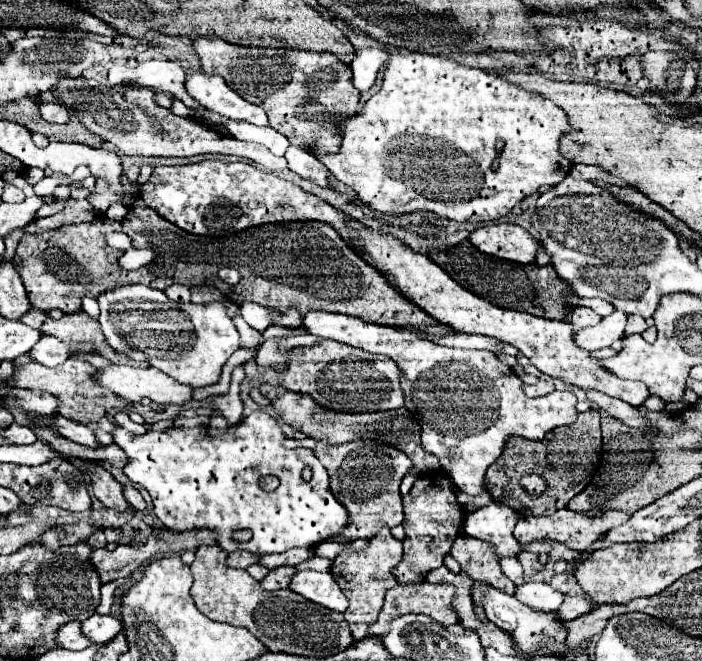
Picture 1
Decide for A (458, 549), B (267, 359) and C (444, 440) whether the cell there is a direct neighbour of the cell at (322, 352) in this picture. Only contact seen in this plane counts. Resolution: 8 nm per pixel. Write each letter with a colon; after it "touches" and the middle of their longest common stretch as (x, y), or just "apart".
A: apart
B: touches (287, 363)
C: touches (372, 353)

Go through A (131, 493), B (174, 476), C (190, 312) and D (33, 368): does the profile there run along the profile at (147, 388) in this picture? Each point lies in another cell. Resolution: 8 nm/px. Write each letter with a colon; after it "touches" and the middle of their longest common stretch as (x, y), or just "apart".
A: apart
B: apart
C: touches (168, 375)
D: touches (109, 389)

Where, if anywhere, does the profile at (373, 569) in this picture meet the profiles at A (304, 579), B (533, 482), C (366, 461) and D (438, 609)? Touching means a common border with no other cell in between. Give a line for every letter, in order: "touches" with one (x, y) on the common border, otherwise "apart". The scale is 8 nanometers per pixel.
A: touches (342, 591)
B: apart
C: touches (379, 530)
D: touches (382, 605)

